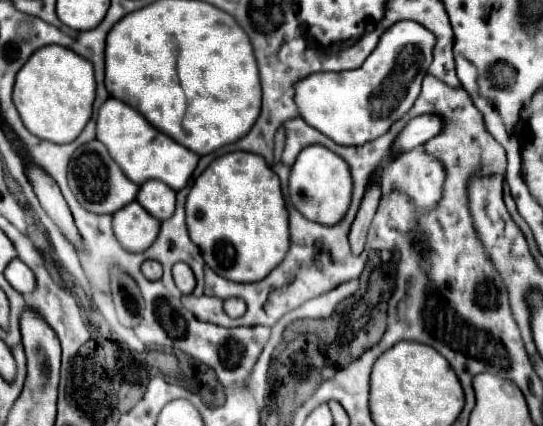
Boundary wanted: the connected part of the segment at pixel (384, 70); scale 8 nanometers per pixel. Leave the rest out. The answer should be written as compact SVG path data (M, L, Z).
M401 20L387 28L359 70L315 72L295 82L295 104L299 116L343 146L359 146L383 136L417 100L421 82L433 60L437 38L419 22Z

